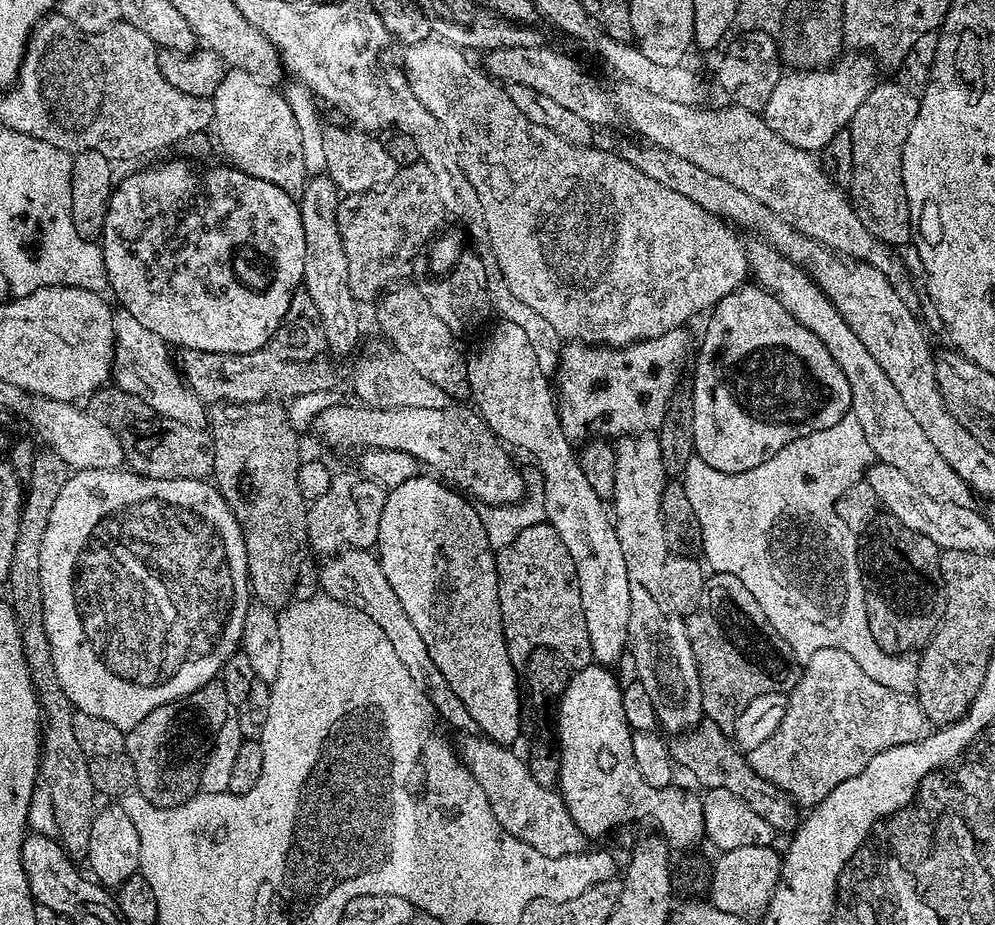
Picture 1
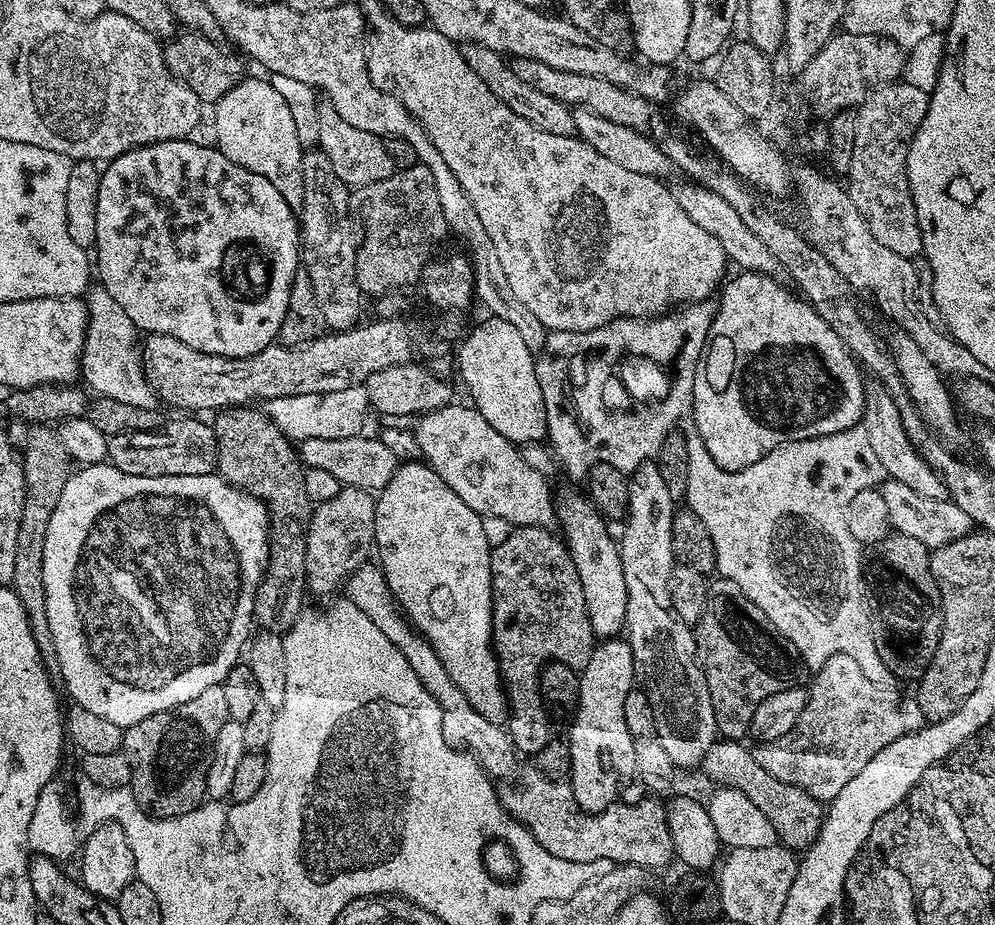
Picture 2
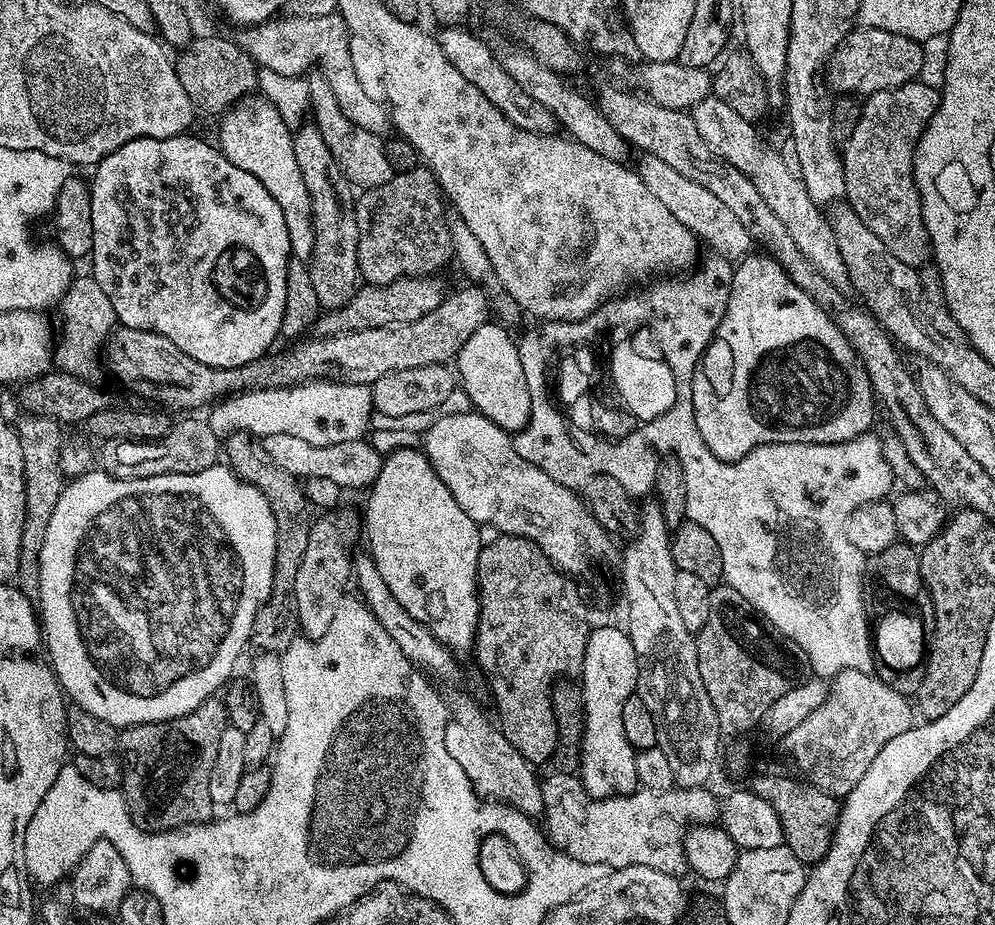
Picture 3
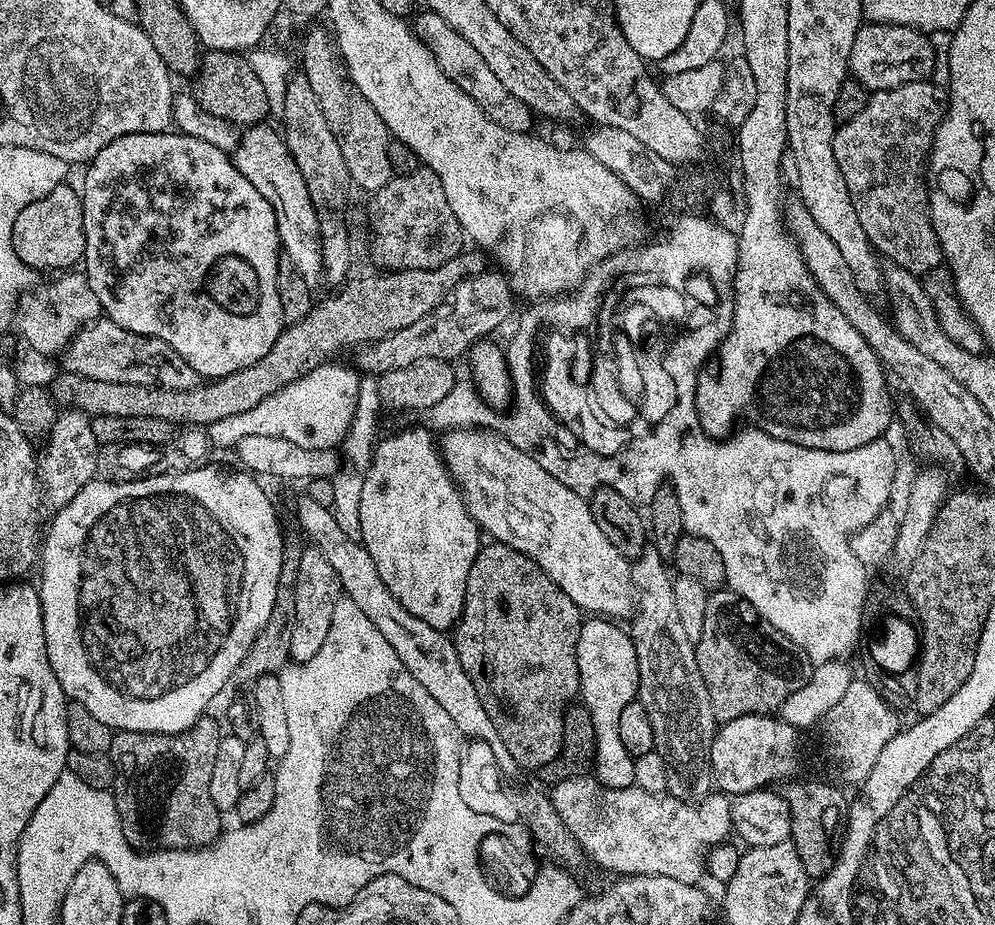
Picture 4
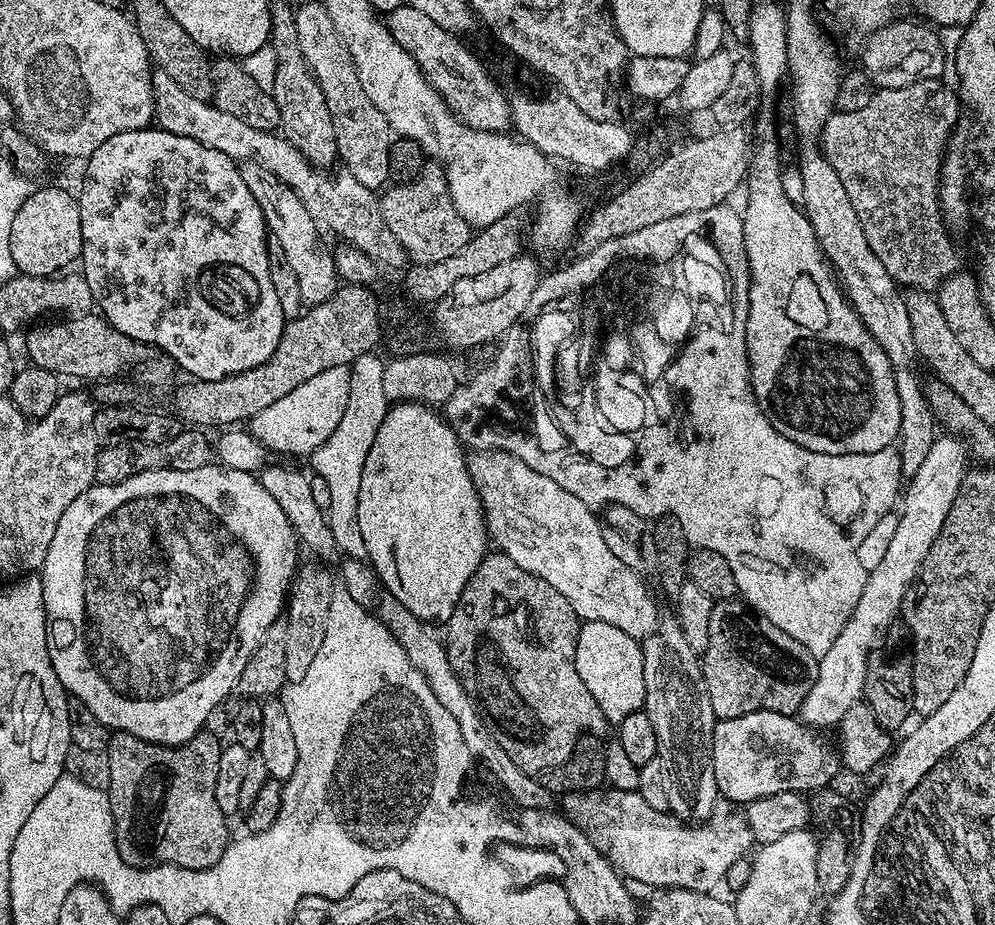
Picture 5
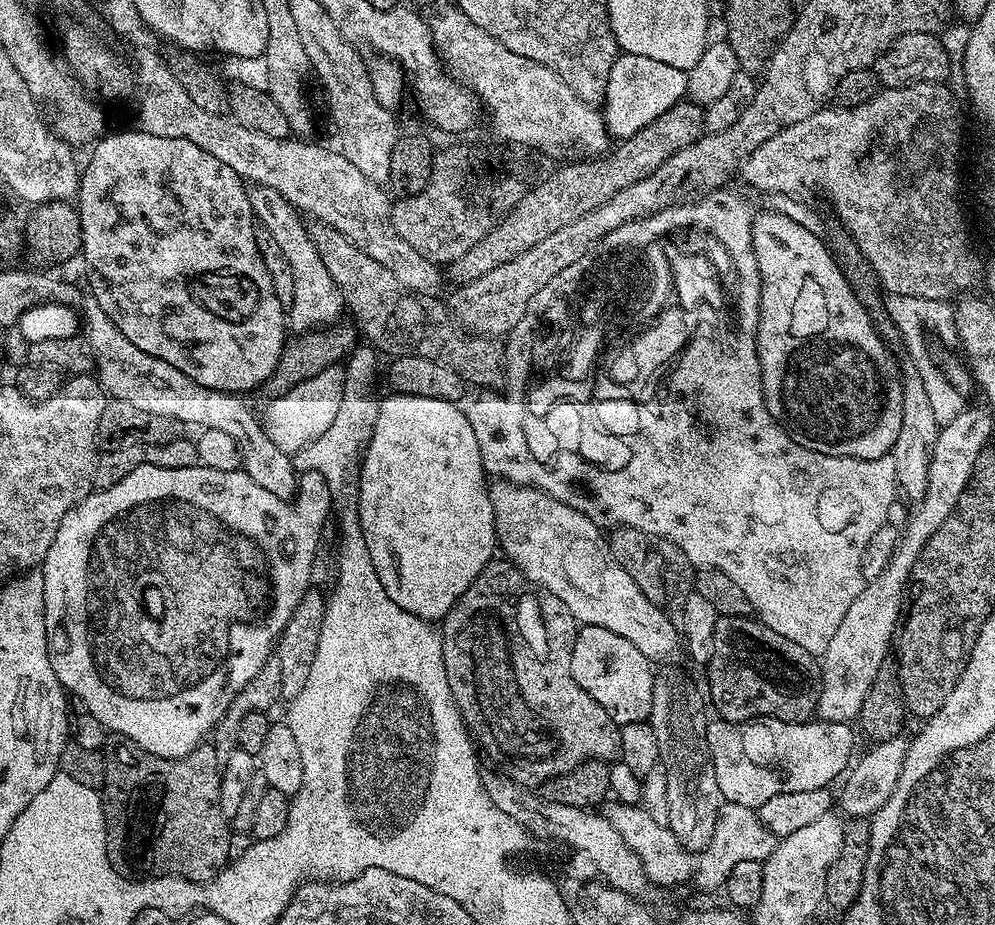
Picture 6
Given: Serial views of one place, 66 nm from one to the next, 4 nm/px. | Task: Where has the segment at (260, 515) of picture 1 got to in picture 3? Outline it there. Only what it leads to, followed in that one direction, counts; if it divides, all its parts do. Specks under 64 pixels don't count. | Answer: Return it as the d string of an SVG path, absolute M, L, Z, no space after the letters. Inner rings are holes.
M233 432L227 437L222 452L226 457L227 467L231 468L247 484L253 484L255 488L262 490L274 514L274 526L276 527L274 580L266 602L260 605L258 614L254 618L250 644L253 649L256 647L256 650L260 652L282 654L298 639L294 578L298 578L298 566L302 566L302 558L306 554L306 542L310 538L314 512L307 498L304 497L301 481L295 476L286 474L286 470L269 464L258 451L253 437L247 432Z

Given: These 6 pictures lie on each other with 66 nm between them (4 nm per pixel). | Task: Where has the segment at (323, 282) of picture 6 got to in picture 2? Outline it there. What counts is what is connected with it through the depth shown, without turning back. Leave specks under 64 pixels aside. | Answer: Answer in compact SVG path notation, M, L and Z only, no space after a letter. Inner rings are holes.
M243 78L214 104L214 110L216 110L215 147L219 148L222 154L226 154L230 162L254 174L262 174L262 178L270 181L293 210L299 210L302 206L304 189L302 162L305 149L298 140L297 127L289 106L274 90L270 80Z

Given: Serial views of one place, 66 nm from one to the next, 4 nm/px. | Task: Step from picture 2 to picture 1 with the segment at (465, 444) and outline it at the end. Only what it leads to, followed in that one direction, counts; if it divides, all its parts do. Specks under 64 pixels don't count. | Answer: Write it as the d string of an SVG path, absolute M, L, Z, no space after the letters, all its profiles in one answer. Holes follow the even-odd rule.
M333 402L314 422L314 432L330 447L402 450L419 460L425 469L441 472L436 474L481 505L516 504L523 499L525 473L516 469L515 462L508 457L509 449L492 433L475 407L450 402L442 410L422 410L418 406L369 408L359 402L351 403Z

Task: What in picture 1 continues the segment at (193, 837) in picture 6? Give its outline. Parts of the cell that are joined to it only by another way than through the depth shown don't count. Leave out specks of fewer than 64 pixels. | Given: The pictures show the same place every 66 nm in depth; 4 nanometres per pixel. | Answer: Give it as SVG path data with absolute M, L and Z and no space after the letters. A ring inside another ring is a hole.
M217 678L182 698L150 710L138 726L127 729L124 752L130 762L134 762L136 788L140 795L159 808L173 808L201 791L204 759L229 715L226 686Z

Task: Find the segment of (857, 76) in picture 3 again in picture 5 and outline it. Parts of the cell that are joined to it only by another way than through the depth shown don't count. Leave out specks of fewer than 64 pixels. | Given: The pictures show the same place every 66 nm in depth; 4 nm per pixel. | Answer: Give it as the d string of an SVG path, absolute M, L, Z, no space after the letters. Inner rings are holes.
M908 19L893 20L863 41L864 53L860 56L861 62L864 63L861 64L862 70L877 89L901 88L919 80L941 79L946 50L939 42L937 29L919 19Z

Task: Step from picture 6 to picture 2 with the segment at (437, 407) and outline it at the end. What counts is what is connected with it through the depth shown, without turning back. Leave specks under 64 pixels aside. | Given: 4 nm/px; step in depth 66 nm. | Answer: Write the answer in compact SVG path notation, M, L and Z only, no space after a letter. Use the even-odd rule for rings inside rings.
M401 463L396 473L375 497L376 539L374 552L380 555L378 567L384 571L388 589L411 627L427 640L438 654L446 674L466 694L470 706L494 724L508 715L508 693L500 678L496 653L492 650L492 575L489 568L490 547L483 530L483 519L438 478L427 463Z

